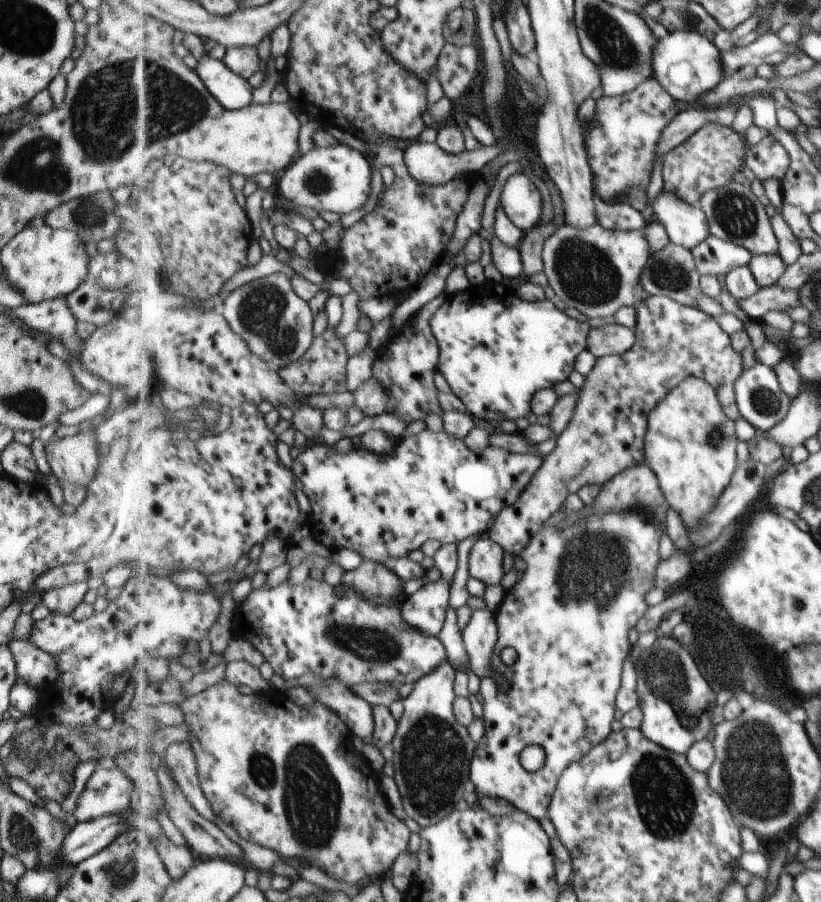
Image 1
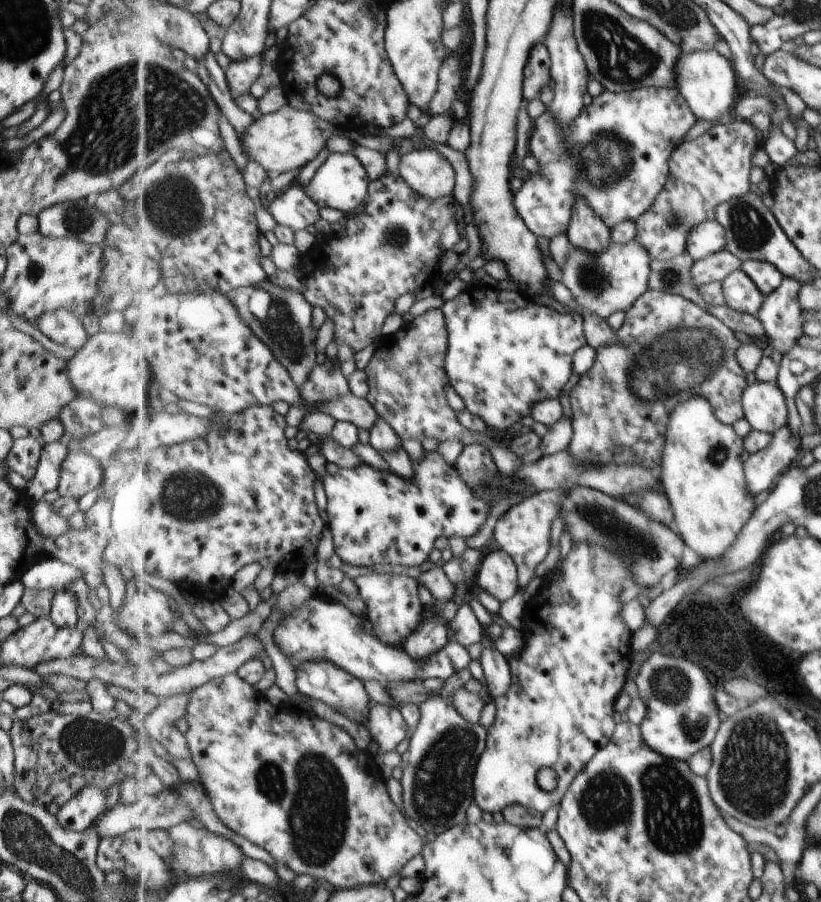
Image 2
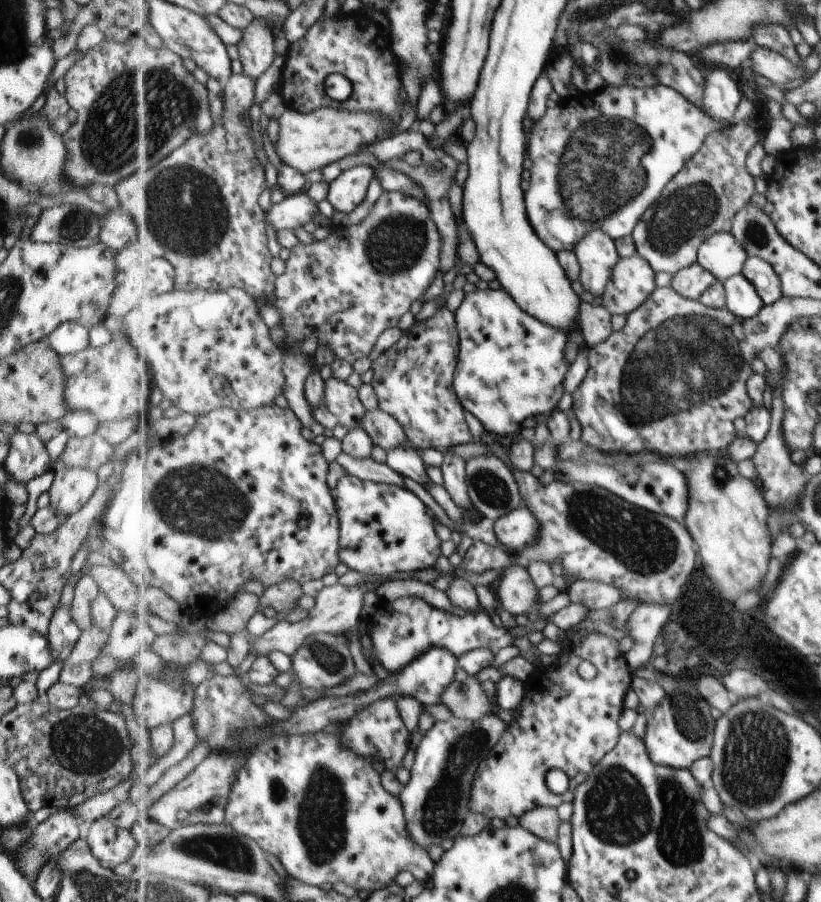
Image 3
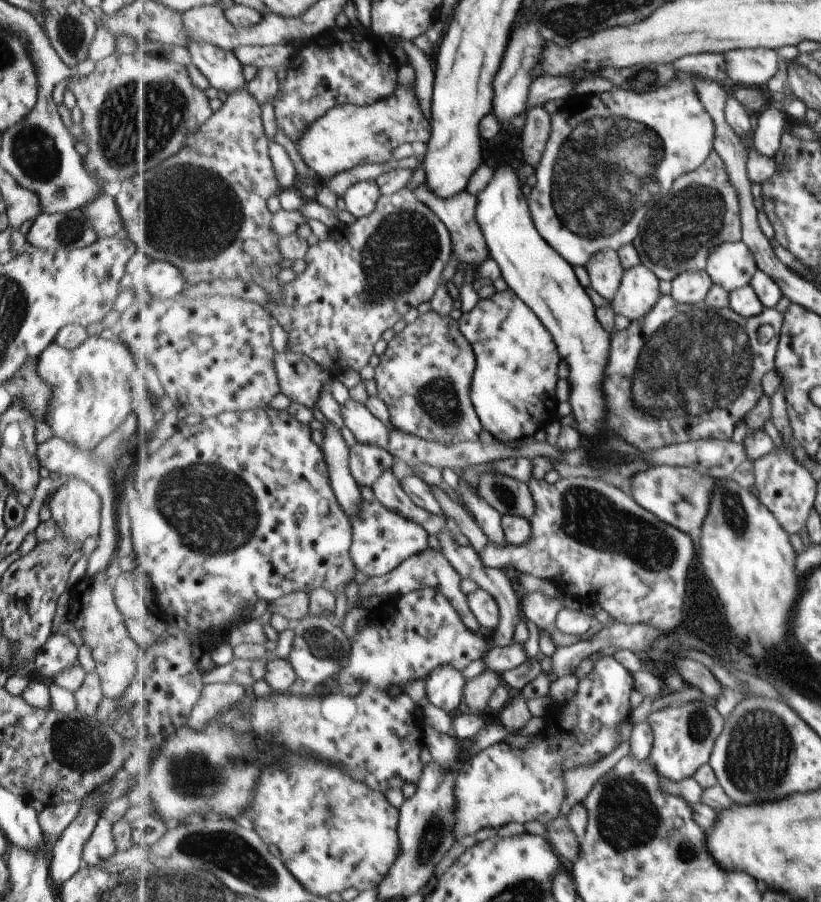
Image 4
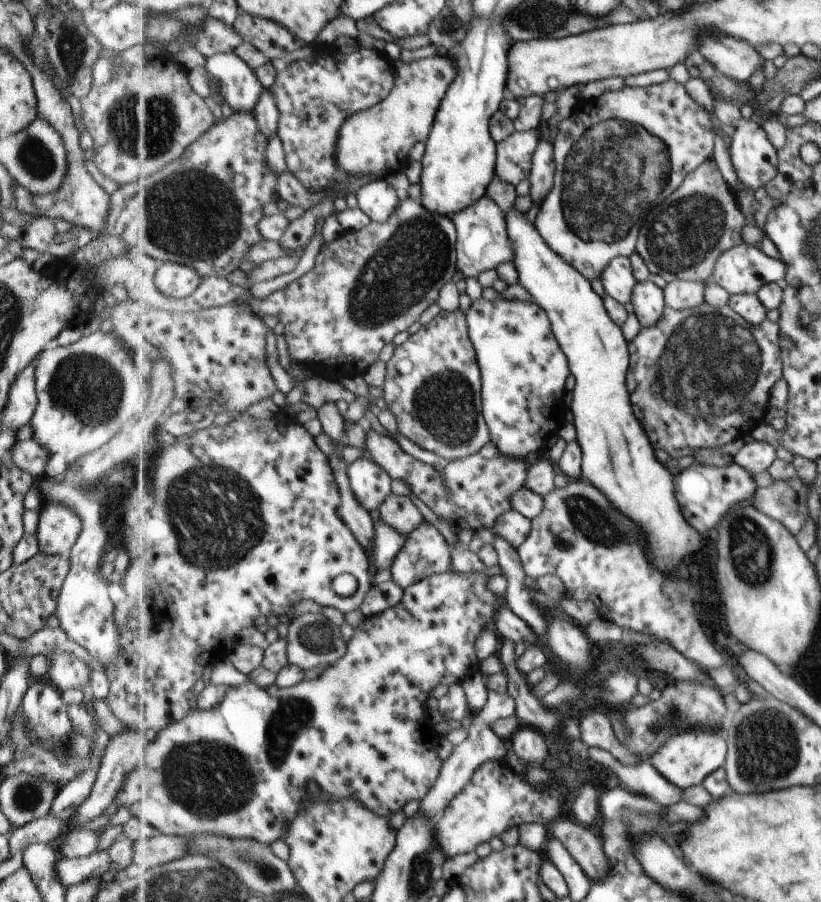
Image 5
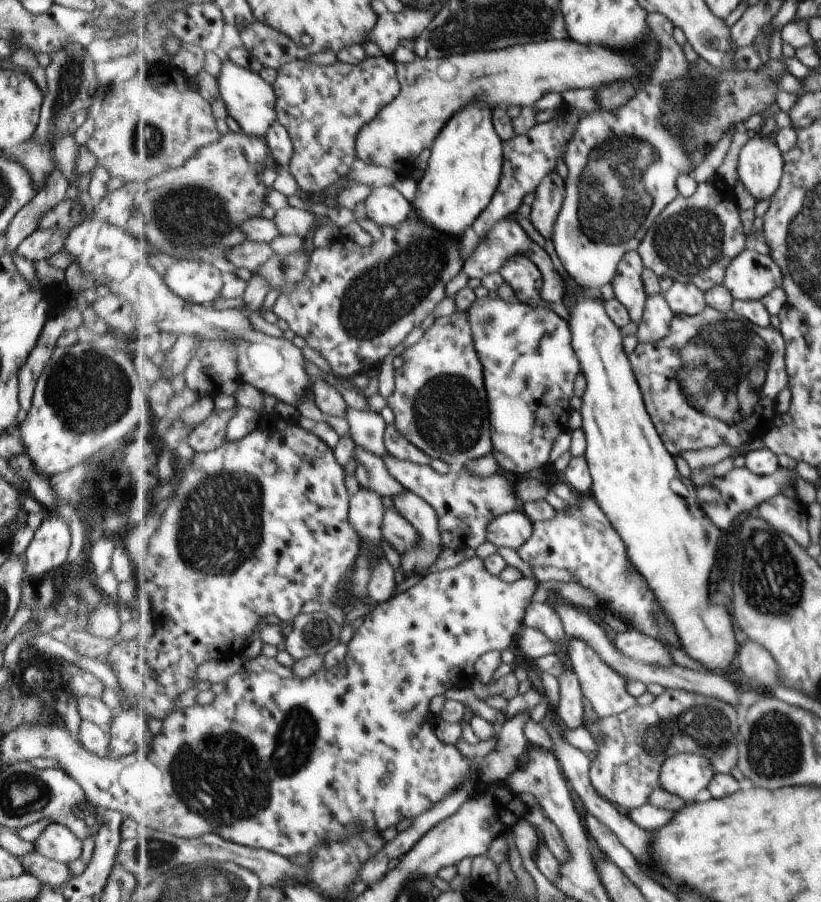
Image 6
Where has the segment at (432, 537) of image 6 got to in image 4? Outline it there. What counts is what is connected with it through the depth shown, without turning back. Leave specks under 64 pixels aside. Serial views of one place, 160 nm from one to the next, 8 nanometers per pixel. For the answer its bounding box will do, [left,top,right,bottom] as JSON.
[356,548,486,634]

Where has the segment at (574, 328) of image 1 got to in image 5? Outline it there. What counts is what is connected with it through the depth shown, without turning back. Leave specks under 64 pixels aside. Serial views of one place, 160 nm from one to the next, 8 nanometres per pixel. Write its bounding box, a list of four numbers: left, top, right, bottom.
[466,299,572,459]

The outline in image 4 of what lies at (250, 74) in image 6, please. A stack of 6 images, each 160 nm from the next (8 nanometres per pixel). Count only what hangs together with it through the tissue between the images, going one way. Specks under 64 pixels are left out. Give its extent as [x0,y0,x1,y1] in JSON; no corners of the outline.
[187,40,246,95]

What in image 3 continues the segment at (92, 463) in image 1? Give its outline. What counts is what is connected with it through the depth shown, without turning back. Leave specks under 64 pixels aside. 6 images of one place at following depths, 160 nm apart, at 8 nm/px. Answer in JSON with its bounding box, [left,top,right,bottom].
[47,466,97,520]

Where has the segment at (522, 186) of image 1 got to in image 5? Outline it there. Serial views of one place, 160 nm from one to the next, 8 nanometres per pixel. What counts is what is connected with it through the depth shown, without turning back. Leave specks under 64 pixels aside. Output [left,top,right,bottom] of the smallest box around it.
[534,79,735,281]

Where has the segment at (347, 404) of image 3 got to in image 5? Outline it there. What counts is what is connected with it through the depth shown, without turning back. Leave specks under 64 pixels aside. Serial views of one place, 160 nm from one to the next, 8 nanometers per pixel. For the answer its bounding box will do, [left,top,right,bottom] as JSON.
[367,428,529,534]

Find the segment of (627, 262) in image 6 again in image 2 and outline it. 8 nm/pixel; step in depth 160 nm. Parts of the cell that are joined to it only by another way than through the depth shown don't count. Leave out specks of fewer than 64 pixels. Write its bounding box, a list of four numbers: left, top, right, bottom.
[568,199,612,253]

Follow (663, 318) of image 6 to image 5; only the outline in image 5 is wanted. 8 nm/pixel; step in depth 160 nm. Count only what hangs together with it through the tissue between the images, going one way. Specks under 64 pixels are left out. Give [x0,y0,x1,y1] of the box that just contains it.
[632,280,664,327]

